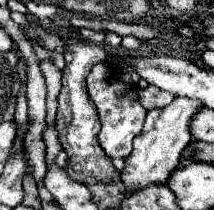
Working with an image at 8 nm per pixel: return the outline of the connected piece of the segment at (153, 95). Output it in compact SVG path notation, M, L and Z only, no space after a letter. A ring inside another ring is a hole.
M149 85L147 89L143 89L143 91L139 93L139 103L143 103L143 107L145 107L147 111L159 109L159 107L163 107L163 105L169 105L173 99L175 99L175 97L173 97L171 93L165 93L165 91L157 89L154 85Z

